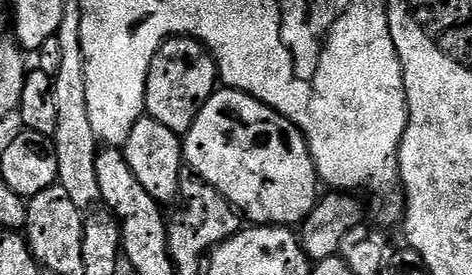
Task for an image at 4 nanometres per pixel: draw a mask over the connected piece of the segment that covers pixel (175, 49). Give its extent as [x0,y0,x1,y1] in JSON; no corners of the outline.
[146,38,220,136]

